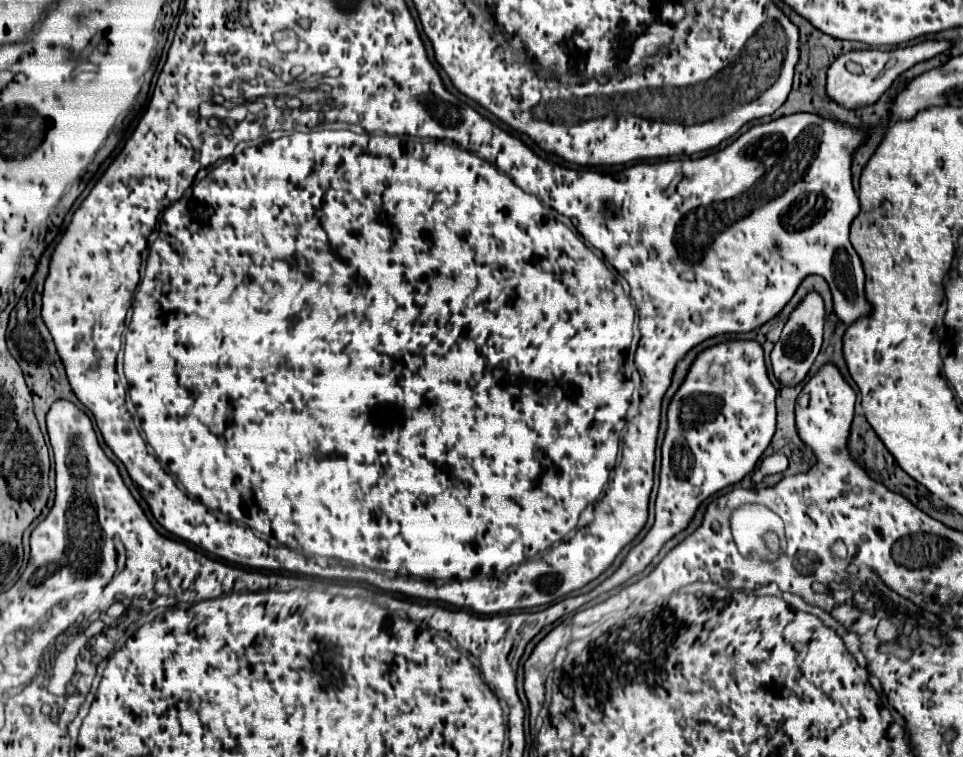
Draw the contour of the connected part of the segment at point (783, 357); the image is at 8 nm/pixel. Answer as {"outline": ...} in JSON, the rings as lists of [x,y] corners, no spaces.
{"outline":[[[810,293],[794,309],[788,323],[784,325],[780,341],[774,345],[774,349],[770,353],[772,371],[774,371],[774,377],[780,381],[780,385],[792,387],[792,385],[798,385],[798,383],[804,381],[804,377],[812,369],[814,359],[816,359],[818,351],[820,351],[822,327],[824,327],[824,301],[822,301],[822,297],[818,293]]]}

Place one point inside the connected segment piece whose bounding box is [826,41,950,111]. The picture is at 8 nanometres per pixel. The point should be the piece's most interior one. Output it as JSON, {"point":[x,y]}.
{"point":[858,79]}

